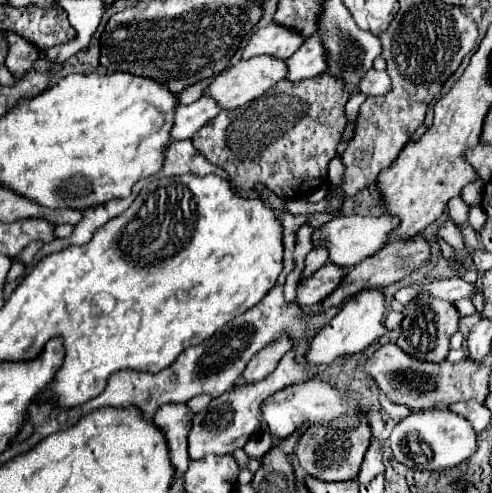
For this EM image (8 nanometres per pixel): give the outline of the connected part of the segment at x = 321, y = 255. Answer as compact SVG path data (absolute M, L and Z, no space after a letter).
M317 247L317 249L311 249L309 253L307 253L307 257L305 257L305 267L303 267L303 271L301 271L301 279L303 277L311 277L317 269L321 269L325 263L329 261L329 253L327 253L327 249L325 247Z

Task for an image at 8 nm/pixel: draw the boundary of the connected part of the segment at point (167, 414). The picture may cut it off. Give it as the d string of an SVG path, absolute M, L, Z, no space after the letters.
M173 403L173 405L161 405L155 413L155 425L165 431L171 461L175 467L175 477L181 477L189 465L189 453L187 453L187 435L193 425L195 413L185 403Z

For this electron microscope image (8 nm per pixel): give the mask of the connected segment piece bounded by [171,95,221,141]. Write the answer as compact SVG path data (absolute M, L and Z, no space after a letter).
M203 95L195 103L177 107L171 137L175 141L191 139L197 133L197 129L201 129L205 123L209 123L213 117L217 117L219 111L221 111L221 105L209 95Z

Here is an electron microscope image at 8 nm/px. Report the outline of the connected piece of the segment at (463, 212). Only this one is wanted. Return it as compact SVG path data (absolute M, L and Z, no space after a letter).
M453 197L447 205L447 213L451 215L451 219L457 225L463 225L467 221L467 213L469 213L469 205L465 205L465 201L461 197Z

